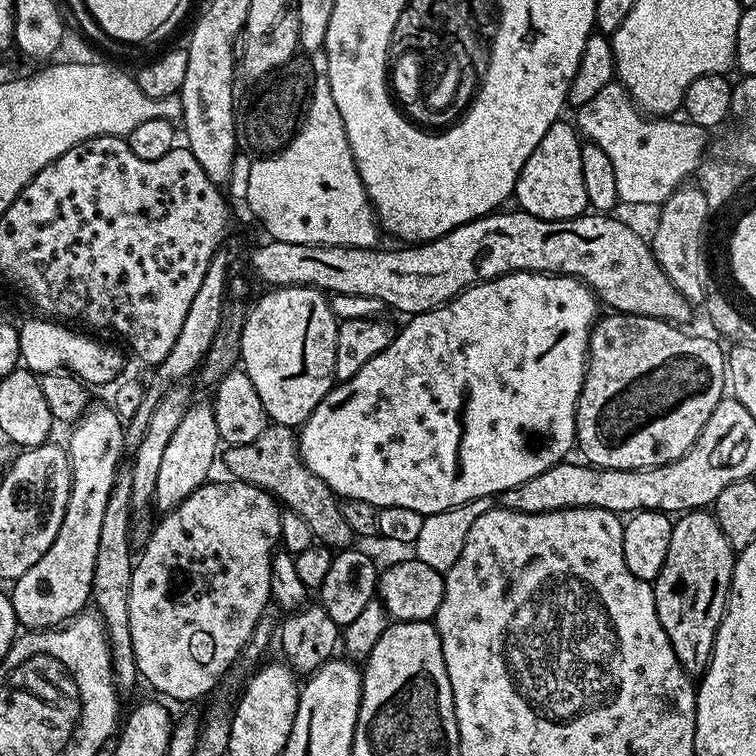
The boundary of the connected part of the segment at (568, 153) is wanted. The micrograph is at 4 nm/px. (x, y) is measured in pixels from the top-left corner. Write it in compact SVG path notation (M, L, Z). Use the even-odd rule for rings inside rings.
M567 119L556 120L542 134L542 142L534 146L534 154L526 158L522 174L518 174L514 200L523 211L543 220L572 220L585 215L588 208L586 185L582 183L582 137Z

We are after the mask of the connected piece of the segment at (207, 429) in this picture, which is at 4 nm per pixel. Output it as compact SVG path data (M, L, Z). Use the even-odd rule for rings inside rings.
M189 403L182 422L178 422L178 430L174 430L170 442L162 457L162 466L158 469L156 482L155 507L161 513L171 512L194 490L198 490L209 479L208 471L212 463L217 463L222 441L218 434L218 424L214 422L214 410L211 403Z

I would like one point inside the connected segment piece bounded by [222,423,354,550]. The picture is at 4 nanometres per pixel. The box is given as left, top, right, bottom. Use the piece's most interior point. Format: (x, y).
(272, 462)

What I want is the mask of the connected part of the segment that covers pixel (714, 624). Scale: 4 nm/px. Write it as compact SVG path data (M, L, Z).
M711 511L685 512L673 523L670 550L666 550L666 562L656 575L652 593L658 622L662 622L662 630L666 630L666 638L670 638L670 646L674 646L687 676L699 678L708 669L716 631L728 603L733 563L734 549Z

